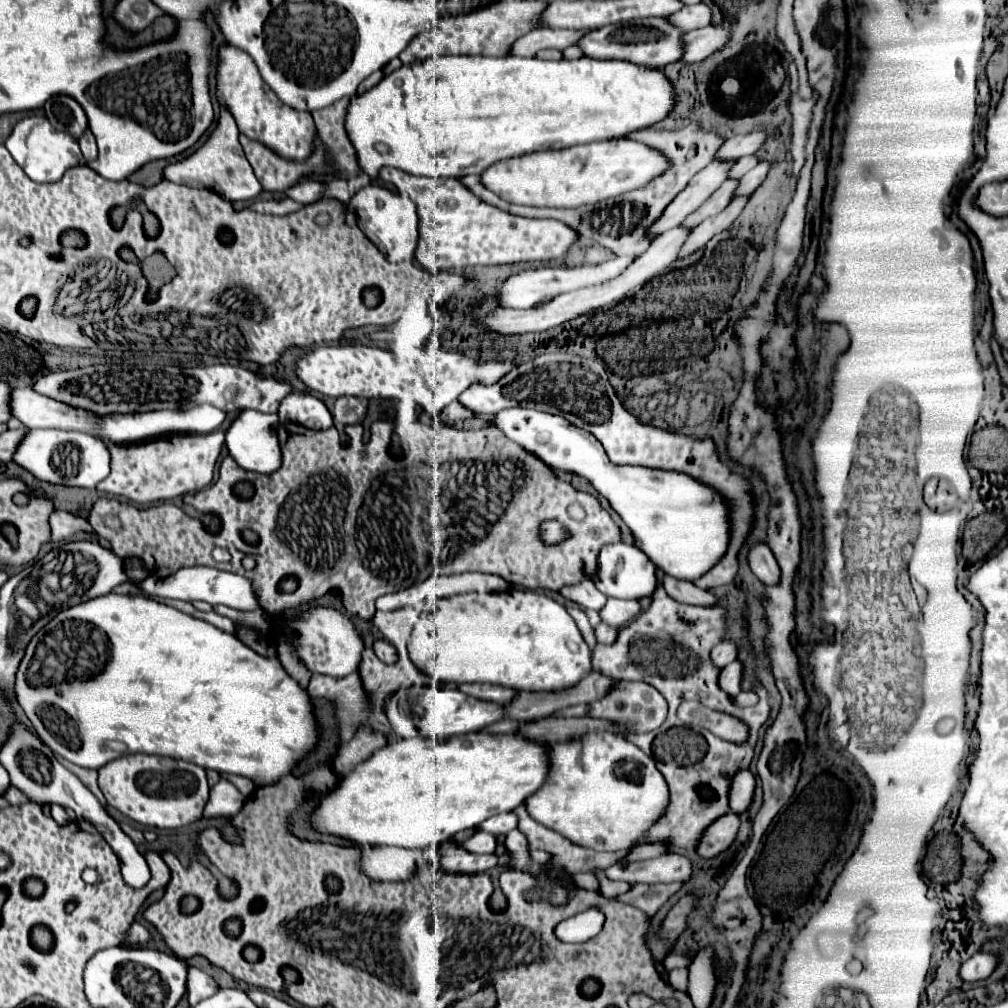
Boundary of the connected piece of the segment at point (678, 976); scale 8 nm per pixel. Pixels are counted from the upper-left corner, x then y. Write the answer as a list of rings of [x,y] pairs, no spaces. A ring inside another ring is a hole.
[[[673,969],[671,973],[667,973],[667,981],[675,987],[675,989],[687,989],[687,969]]]

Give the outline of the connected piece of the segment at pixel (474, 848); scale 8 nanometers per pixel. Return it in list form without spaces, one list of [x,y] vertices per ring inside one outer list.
[[[475,831],[473,837],[469,837],[467,841],[459,843],[459,845],[471,853],[495,853],[497,839],[495,839],[495,835],[491,835],[487,831]]]

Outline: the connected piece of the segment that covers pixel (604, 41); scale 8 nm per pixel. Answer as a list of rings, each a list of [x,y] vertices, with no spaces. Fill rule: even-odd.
[[[647,17],[647,19],[631,19],[625,23],[605,25],[601,29],[591,31],[583,41],[579,41],[583,53],[595,59],[623,59],[635,61],[637,65],[651,65],[651,67],[665,67],[669,63],[681,61],[683,57],[683,35],[685,31],[673,25],[669,19],[663,17]]]

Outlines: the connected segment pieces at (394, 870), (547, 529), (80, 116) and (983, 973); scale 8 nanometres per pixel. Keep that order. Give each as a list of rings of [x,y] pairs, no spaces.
[[[365,847],[361,869],[375,881],[403,881],[413,877],[417,863],[437,863],[437,847],[415,853],[399,847]]]
[[[547,521],[541,525],[541,537],[547,541],[547,543],[559,543],[561,539],[567,537],[563,525],[559,525],[557,521]]]
[[[53,97],[51,101],[47,101],[45,115],[57,131],[71,135],[75,141],[79,141],[89,129],[85,111],[71,97]]]
[[[979,951],[975,953],[971,959],[967,959],[963,965],[961,965],[961,979],[963,981],[979,981],[979,979],[987,979],[999,965],[1001,957],[997,953],[985,953],[985,951]]]

